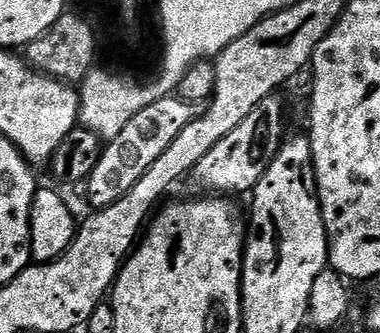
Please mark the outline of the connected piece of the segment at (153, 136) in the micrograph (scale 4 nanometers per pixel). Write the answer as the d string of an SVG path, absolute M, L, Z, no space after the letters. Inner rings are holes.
M177 94L160 98L152 102L152 106L144 106L144 110L140 110L140 114L136 114L136 118L132 118L132 122L128 122L128 126L124 126L124 130L120 130L120 134L116 134L116 138L103 147L100 162L96 162L85 185L90 195L89 207L97 210L112 206L112 202L120 202L120 198L124 198L124 194L128 194L128 190L132 190L132 186L144 178L148 166L152 166L152 162L156 162L156 158L160 158L160 154L164 154L172 142L176 142L180 130L184 130L184 126L194 119L195 105L186 103Z

